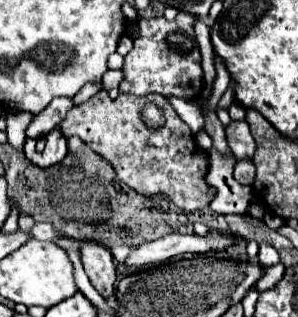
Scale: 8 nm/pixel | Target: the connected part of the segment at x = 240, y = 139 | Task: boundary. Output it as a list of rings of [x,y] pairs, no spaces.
[[[232,122],[226,128],[226,138],[228,138],[228,146],[234,152],[236,160],[244,160],[244,158],[254,156],[256,144],[254,144],[254,138],[252,138],[246,122]]]

